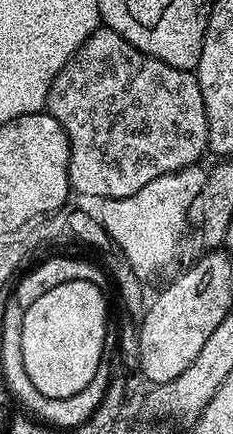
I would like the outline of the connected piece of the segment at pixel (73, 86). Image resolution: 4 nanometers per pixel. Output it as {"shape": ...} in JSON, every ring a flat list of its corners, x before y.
{"shape":[[106,25,100,26,99,30,94,31,75,51,75,56,59,70,57,77,51,82,45,111,46,114,52,115,59,122,61,129,65,129,67,134,67,140,71,146,69,181,72,192,76,196,79,194,79,197,105,197,106,199,131,197,133,193,137,193,137,189,143,189,145,185,149,185,149,181,153,181,157,177,180,171,182,167,196,166,200,162,199,158,202,157,203,151,208,150,207,118,205,117,205,105,201,97,198,74,195,71,173,69,173,65,165,65,165,61,141,53,141,49,129,45,129,41,125,41,125,37,121,37]]}

